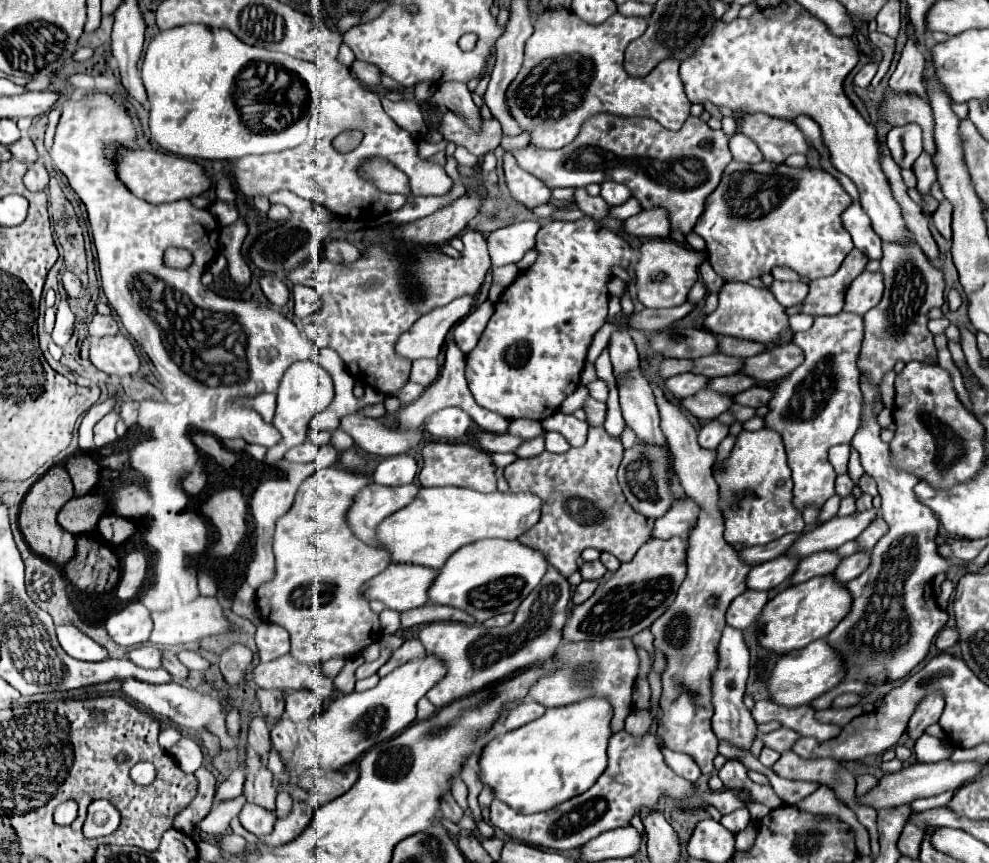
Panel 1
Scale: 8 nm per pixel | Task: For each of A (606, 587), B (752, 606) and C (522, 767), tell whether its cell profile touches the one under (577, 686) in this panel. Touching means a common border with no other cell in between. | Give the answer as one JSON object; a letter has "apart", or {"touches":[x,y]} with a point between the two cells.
{"A":{"touches":[597,640]},"B":"apart","C":{"touches":[591,697]}}

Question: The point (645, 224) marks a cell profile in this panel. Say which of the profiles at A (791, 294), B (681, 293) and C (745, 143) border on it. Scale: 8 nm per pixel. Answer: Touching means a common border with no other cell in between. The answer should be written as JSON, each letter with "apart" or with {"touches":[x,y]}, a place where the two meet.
{"A":"apart","B":{"touches":[655,238]},"C":"apart"}

